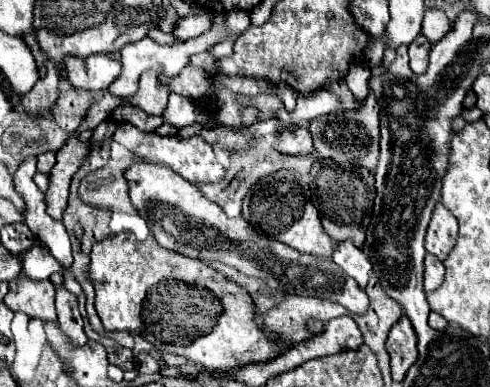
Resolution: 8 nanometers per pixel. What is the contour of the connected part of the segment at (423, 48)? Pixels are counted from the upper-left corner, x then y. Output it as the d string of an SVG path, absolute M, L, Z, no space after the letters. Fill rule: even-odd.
M420 34L410 46L408 46L408 54L410 54L410 68L414 74L422 74L428 66L428 54L432 50L434 44L428 42L428 38L424 34Z

